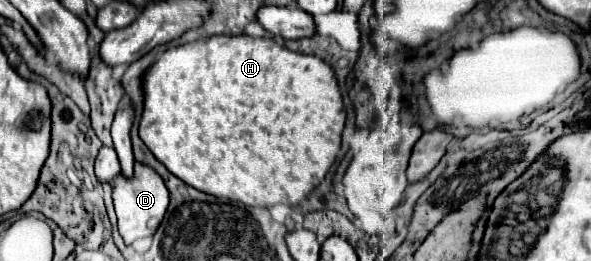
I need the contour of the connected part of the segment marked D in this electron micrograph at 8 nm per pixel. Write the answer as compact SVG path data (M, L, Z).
M135 162L135 174L131 178L125 178L125 174L117 176L113 186L113 204L119 220L119 234L123 236L125 244L131 244L139 238L155 234L169 206L169 190L163 178L151 166Z

